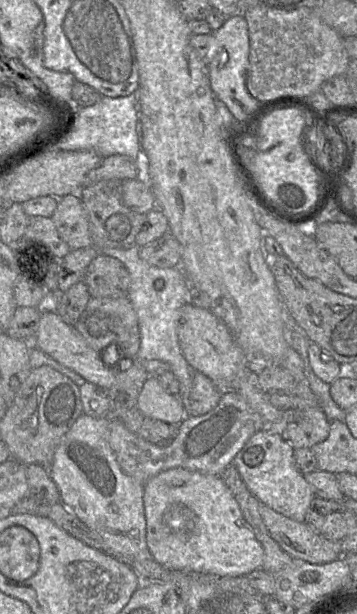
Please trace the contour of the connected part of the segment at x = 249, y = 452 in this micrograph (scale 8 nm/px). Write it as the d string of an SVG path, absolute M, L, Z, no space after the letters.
M262 429L252 435L233 460L249 491L264 505L298 522L305 521L307 510L315 495L294 462L294 448L280 434Z

